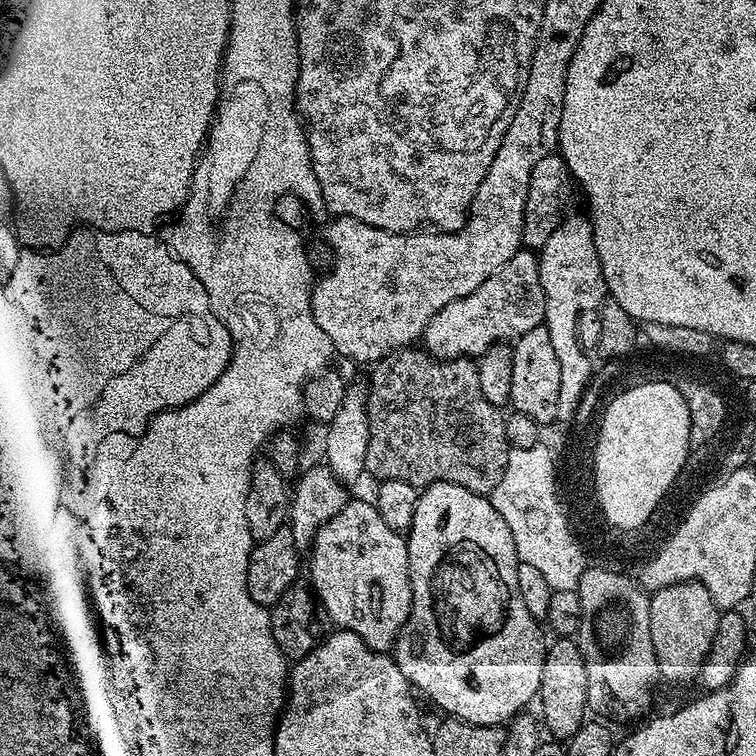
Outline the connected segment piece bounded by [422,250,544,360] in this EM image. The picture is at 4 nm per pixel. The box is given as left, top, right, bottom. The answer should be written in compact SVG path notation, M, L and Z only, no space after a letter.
M521 250L516 253L502 270L495 272L478 290L471 292L466 298L458 298L450 302L438 312L426 326L422 337L423 347L438 360L462 360L479 358L496 344L515 342L526 330L541 327L544 322L544 291L540 281L540 261L532 250Z

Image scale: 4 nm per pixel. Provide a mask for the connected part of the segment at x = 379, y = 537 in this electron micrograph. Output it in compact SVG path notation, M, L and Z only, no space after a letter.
M352 498L349 499L348 505L336 517L327 521L319 535L315 537L315 544L316 553L312 556L312 580L310 579L310 584L322 605L323 611L326 613L327 619L331 623L333 620L337 629L358 634L374 649L391 649L395 645L397 636L405 631L408 619L412 613L412 583L410 582L410 558L408 557L407 539L401 533L390 530L390 526L386 526L386 522L382 522L382 514L378 514L375 503L371 499L356 500L356 498Z

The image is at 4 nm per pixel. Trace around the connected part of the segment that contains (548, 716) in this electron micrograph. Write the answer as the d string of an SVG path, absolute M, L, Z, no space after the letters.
M556 638L547 645L542 666L542 682L538 693L538 704L544 707L542 724L549 737L560 742L571 740L574 734L586 723L589 715L588 682L586 662L580 653L580 645L572 638Z

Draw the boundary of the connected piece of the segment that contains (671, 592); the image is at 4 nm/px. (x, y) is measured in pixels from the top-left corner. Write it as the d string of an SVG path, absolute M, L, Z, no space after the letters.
M683 580L680 584L655 589L648 605L650 642L654 642L661 677L672 684L680 684L683 680L695 681L699 677L700 667L704 665L704 659L708 657L722 615L714 598L710 598L710 590L706 590L706 586L697 580Z

